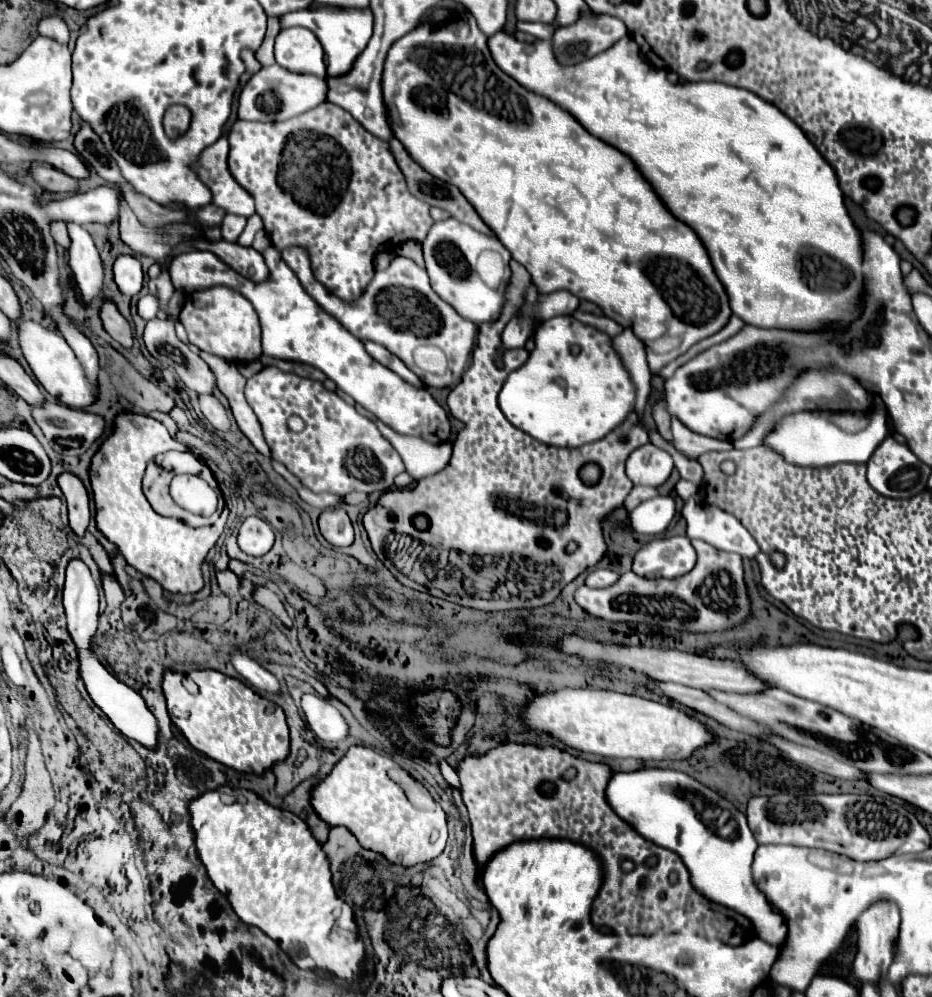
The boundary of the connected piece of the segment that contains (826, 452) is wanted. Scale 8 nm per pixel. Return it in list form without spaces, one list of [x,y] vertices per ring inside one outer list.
[[[874,396],[878,408],[870,420],[870,424],[852,434],[844,434],[844,430],[836,424],[830,424],[830,418],[826,414],[814,414],[814,412],[800,412],[800,414],[790,414],[782,418],[782,422],[774,428],[774,432],[766,438],[766,446],[772,450],[780,452],[786,462],[798,464],[798,466],[832,466],[840,462],[868,462],[872,456],[874,448],[890,434],[886,426],[888,412],[884,404]]]

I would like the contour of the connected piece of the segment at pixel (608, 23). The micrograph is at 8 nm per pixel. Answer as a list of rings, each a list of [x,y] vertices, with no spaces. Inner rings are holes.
[[[584,12],[578,22],[558,28],[554,34],[554,50],[560,64],[570,66],[612,48],[628,34],[626,24],[608,14]]]

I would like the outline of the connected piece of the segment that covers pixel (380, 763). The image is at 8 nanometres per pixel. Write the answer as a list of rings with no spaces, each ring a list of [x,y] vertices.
[[[352,746],[332,772],[312,790],[312,808],[326,824],[332,828],[348,828],[364,848],[386,856],[392,864],[414,866],[430,862],[430,850],[434,850],[434,844],[438,844],[438,850],[434,852],[436,856],[446,846],[446,814],[440,806],[432,812],[414,808],[402,788],[388,778],[388,768],[394,768],[392,758],[378,754],[374,748]]]

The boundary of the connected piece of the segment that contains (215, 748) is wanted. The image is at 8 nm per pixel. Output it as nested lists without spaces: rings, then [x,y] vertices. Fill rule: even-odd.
[[[172,670],[164,672],[162,688],[168,700],[170,720],[198,752],[208,754],[212,760],[234,770],[254,774],[262,774],[288,756],[288,726],[280,706],[262,698],[244,682],[218,670],[194,670],[190,678],[198,686],[196,696],[182,686],[182,674]]]

